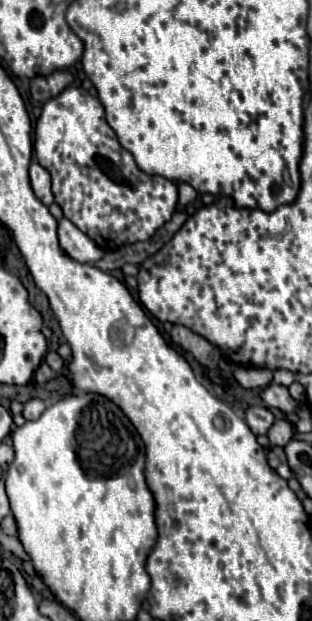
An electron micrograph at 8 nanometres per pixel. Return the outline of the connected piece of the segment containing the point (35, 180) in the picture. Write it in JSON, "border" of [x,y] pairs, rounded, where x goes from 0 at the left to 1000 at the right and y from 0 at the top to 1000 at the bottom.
{"border":[[[115,258],[103,261],[96,267],[96,293],[103,293],[103,306],[109,312],[147,329],[173,329],[173,312],[167,312],[167,287],[160,287],[160,277],[128,267]]]}

